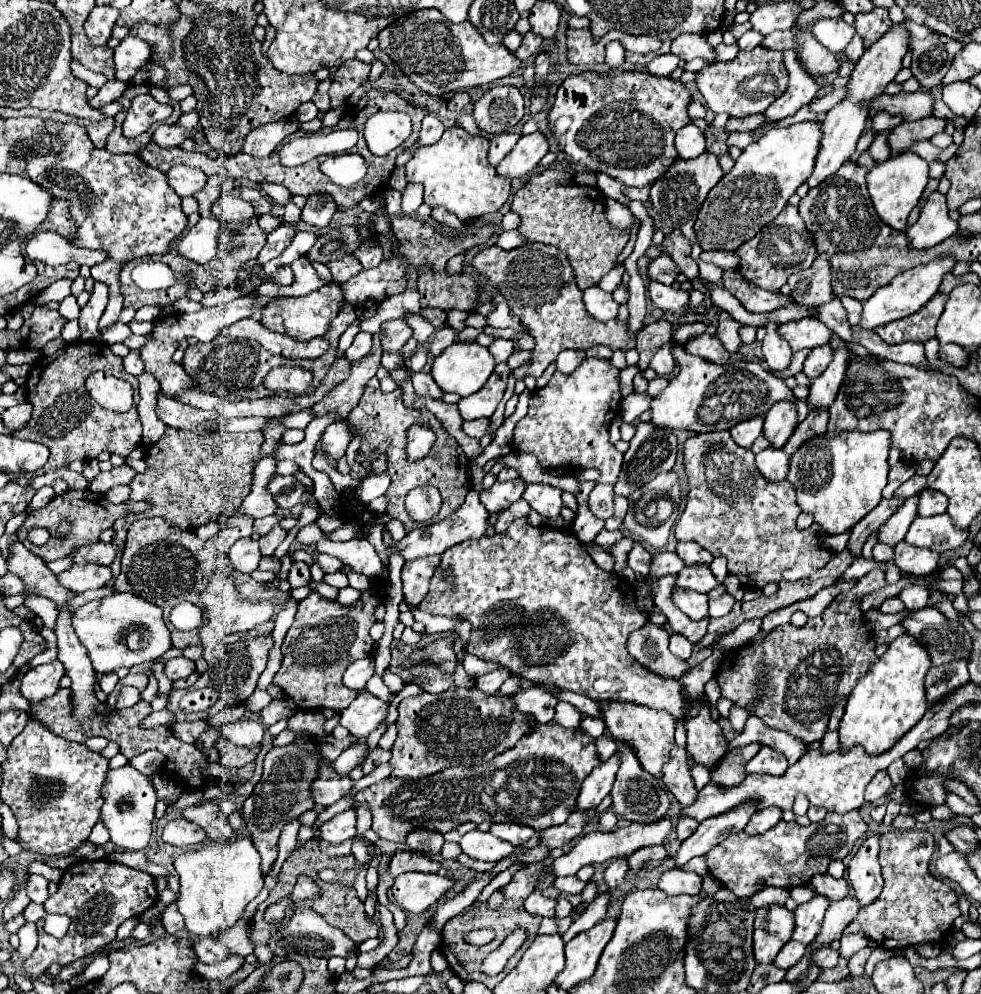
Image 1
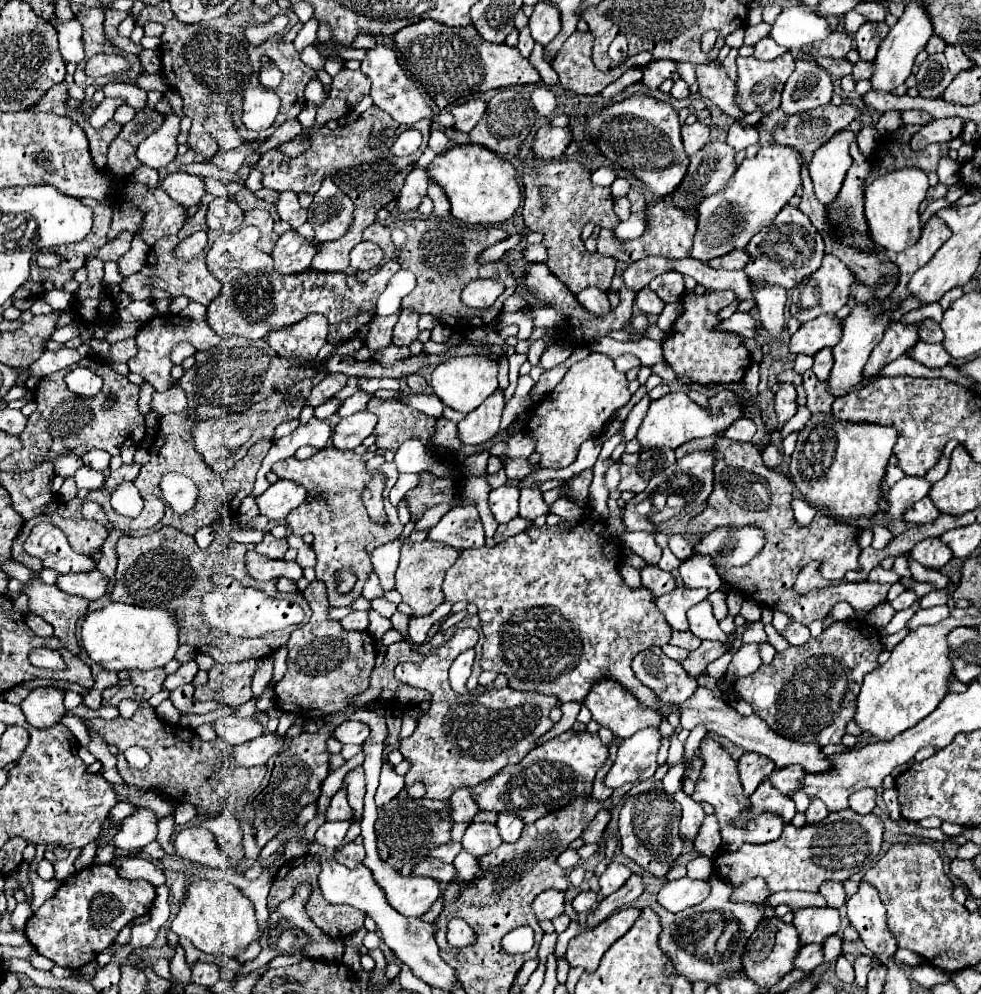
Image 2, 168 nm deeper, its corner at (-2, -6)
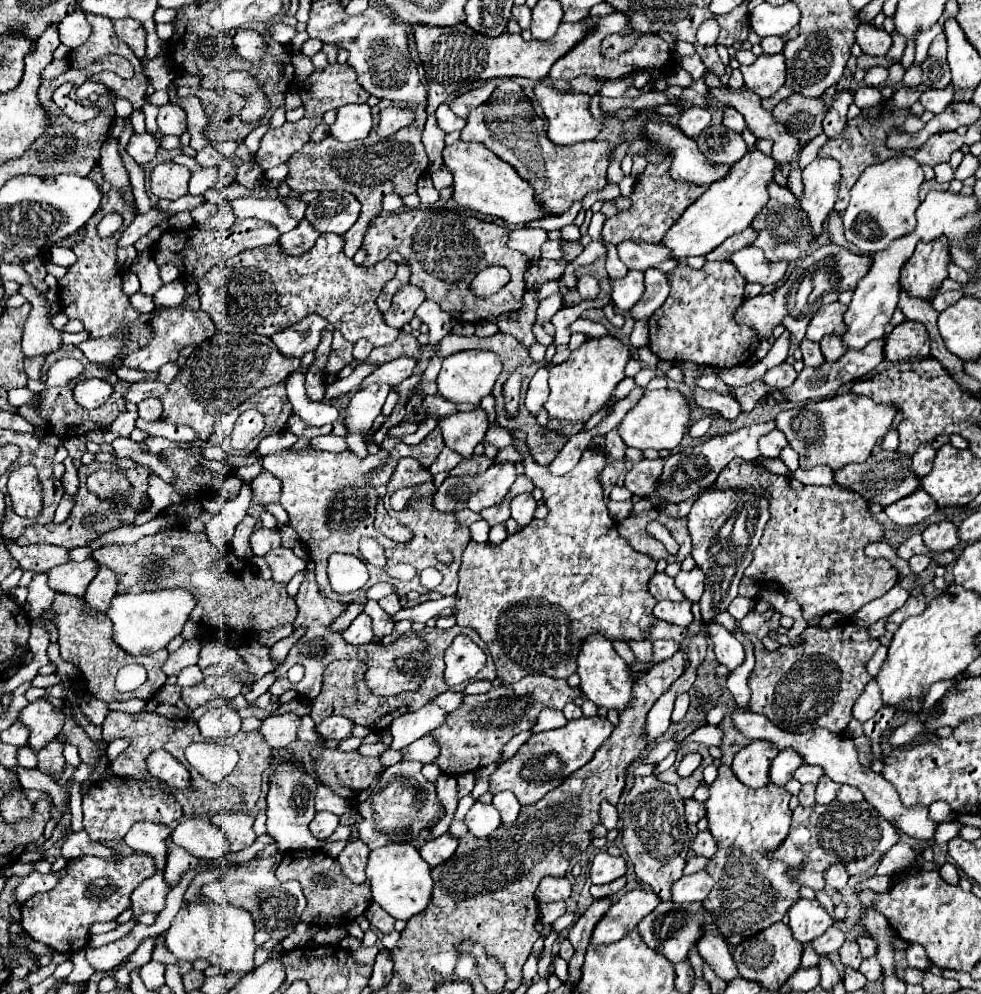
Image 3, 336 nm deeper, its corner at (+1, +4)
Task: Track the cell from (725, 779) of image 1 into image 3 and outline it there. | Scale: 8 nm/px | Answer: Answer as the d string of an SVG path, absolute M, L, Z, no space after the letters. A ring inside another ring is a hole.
M754 740L736 754L732 772L748 788L762 788L768 784L768 766L776 758L776 754L778 750L776 746L772 746L772 742Z

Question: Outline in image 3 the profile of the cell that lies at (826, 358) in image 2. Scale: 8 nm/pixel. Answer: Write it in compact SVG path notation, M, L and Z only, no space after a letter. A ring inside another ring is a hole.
M828 334L828 336L824 336L822 340L820 340L820 346L822 346L822 354L824 354L824 358L828 360L828 362L836 362L848 348L844 346L844 342L842 342L842 336L832 336L832 334Z

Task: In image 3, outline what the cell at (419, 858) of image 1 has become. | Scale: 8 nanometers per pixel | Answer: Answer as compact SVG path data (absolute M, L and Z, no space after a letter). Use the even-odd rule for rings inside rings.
M442 834L434 840L428 840L422 848L420 848L420 856L430 864L430 866L438 866L444 860L448 860L454 850L458 846L458 840L452 834Z

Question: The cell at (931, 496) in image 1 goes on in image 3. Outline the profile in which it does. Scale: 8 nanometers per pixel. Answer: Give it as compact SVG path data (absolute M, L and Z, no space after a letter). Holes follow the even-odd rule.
M918 488L914 494L886 506L884 512L898 526L912 526L932 516L936 508L936 502L932 502L932 498L922 488Z

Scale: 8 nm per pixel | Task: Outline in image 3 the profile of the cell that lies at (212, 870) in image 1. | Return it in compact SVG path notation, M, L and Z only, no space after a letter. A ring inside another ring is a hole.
M202 896L200 904L188 904L184 906L178 916L172 920L172 926L166 936L168 950L178 958L186 962L194 960L206 960L212 966L218 966L222 972L234 972L234 974L248 974L254 966L254 920L252 916L236 908L232 904L214 904L210 898Z

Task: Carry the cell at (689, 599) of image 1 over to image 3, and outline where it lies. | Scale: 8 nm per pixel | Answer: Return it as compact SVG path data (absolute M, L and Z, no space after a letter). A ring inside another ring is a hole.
M712 624L710 626L710 640L714 642L714 652L716 652L716 660L720 664L724 664L730 672L734 668L738 668L746 654L744 654L744 646L740 644L740 640L736 640L724 626L720 624Z

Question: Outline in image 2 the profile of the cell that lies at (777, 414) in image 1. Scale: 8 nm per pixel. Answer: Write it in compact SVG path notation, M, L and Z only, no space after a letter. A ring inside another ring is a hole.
M783 384L775 392L775 414L777 414L777 430L781 430L787 420L791 420L797 412L797 392L793 384Z

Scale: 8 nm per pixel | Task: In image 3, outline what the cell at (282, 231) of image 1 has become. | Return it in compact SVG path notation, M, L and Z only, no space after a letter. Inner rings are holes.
M304 218L304 220L298 222L298 226L294 230L280 236L280 246L286 254L300 256L300 254L304 254L306 250L310 250L314 246L318 236L320 236L320 232L314 230L310 226L310 222Z

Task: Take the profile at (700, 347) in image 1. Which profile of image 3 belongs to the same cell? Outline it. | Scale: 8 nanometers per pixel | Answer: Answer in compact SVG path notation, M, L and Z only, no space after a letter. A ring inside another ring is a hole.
M730 260L706 262L700 270L692 270L686 262L680 262L666 278L670 284L668 300L648 320L650 350L660 360L732 368L752 358L760 338L756 330L738 324L734 318L736 308L744 302L746 280Z

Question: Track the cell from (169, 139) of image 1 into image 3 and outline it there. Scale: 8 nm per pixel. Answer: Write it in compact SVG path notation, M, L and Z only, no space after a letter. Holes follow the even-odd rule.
M144 132L144 134L136 134L134 138L128 140L126 152L128 152L128 156L130 156L134 162L146 164L146 162L150 162L150 160L156 156L158 146L160 146L160 142L154 140L148 132Z

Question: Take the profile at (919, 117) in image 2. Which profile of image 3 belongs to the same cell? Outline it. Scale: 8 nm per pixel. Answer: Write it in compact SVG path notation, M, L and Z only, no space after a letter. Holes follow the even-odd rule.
M952 86L942 88L942 90L928 88L928 90L922 92L920 102L924 104L926 110L932 110L934 114L940 114L940 112L946 110L946 106L950 106L954 102L954 88Z

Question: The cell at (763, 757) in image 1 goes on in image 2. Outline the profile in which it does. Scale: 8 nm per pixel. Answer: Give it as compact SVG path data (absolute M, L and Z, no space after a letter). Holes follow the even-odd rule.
M787 766L787 768L777 768L771 772L771 776L767 778L771 782L771 786L775 786L781 794L785 792L795 792L799 788L799 778L803 776L803 768L801 766Z

